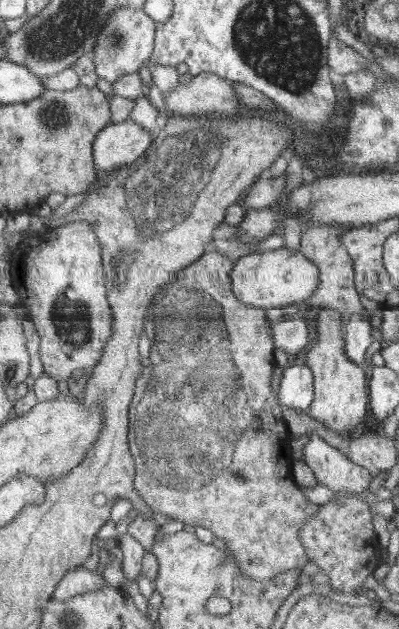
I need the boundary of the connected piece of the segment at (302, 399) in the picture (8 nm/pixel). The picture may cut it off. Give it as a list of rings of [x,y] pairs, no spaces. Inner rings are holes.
[[[299,359],[286,366],[279,385],[280,405],[293,408],[298,414],[307,414],[314,395],[313,370]]]

